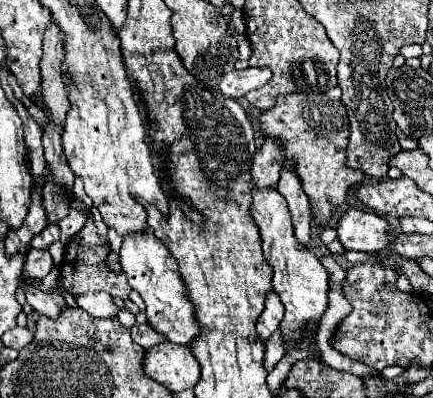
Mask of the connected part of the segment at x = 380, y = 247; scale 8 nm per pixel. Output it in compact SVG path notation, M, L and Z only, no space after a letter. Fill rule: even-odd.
M347 210L339 224L337 234L345 250L357 250L367 254L381 254L391 244L391 226L385 218L363 212L363 210Z

